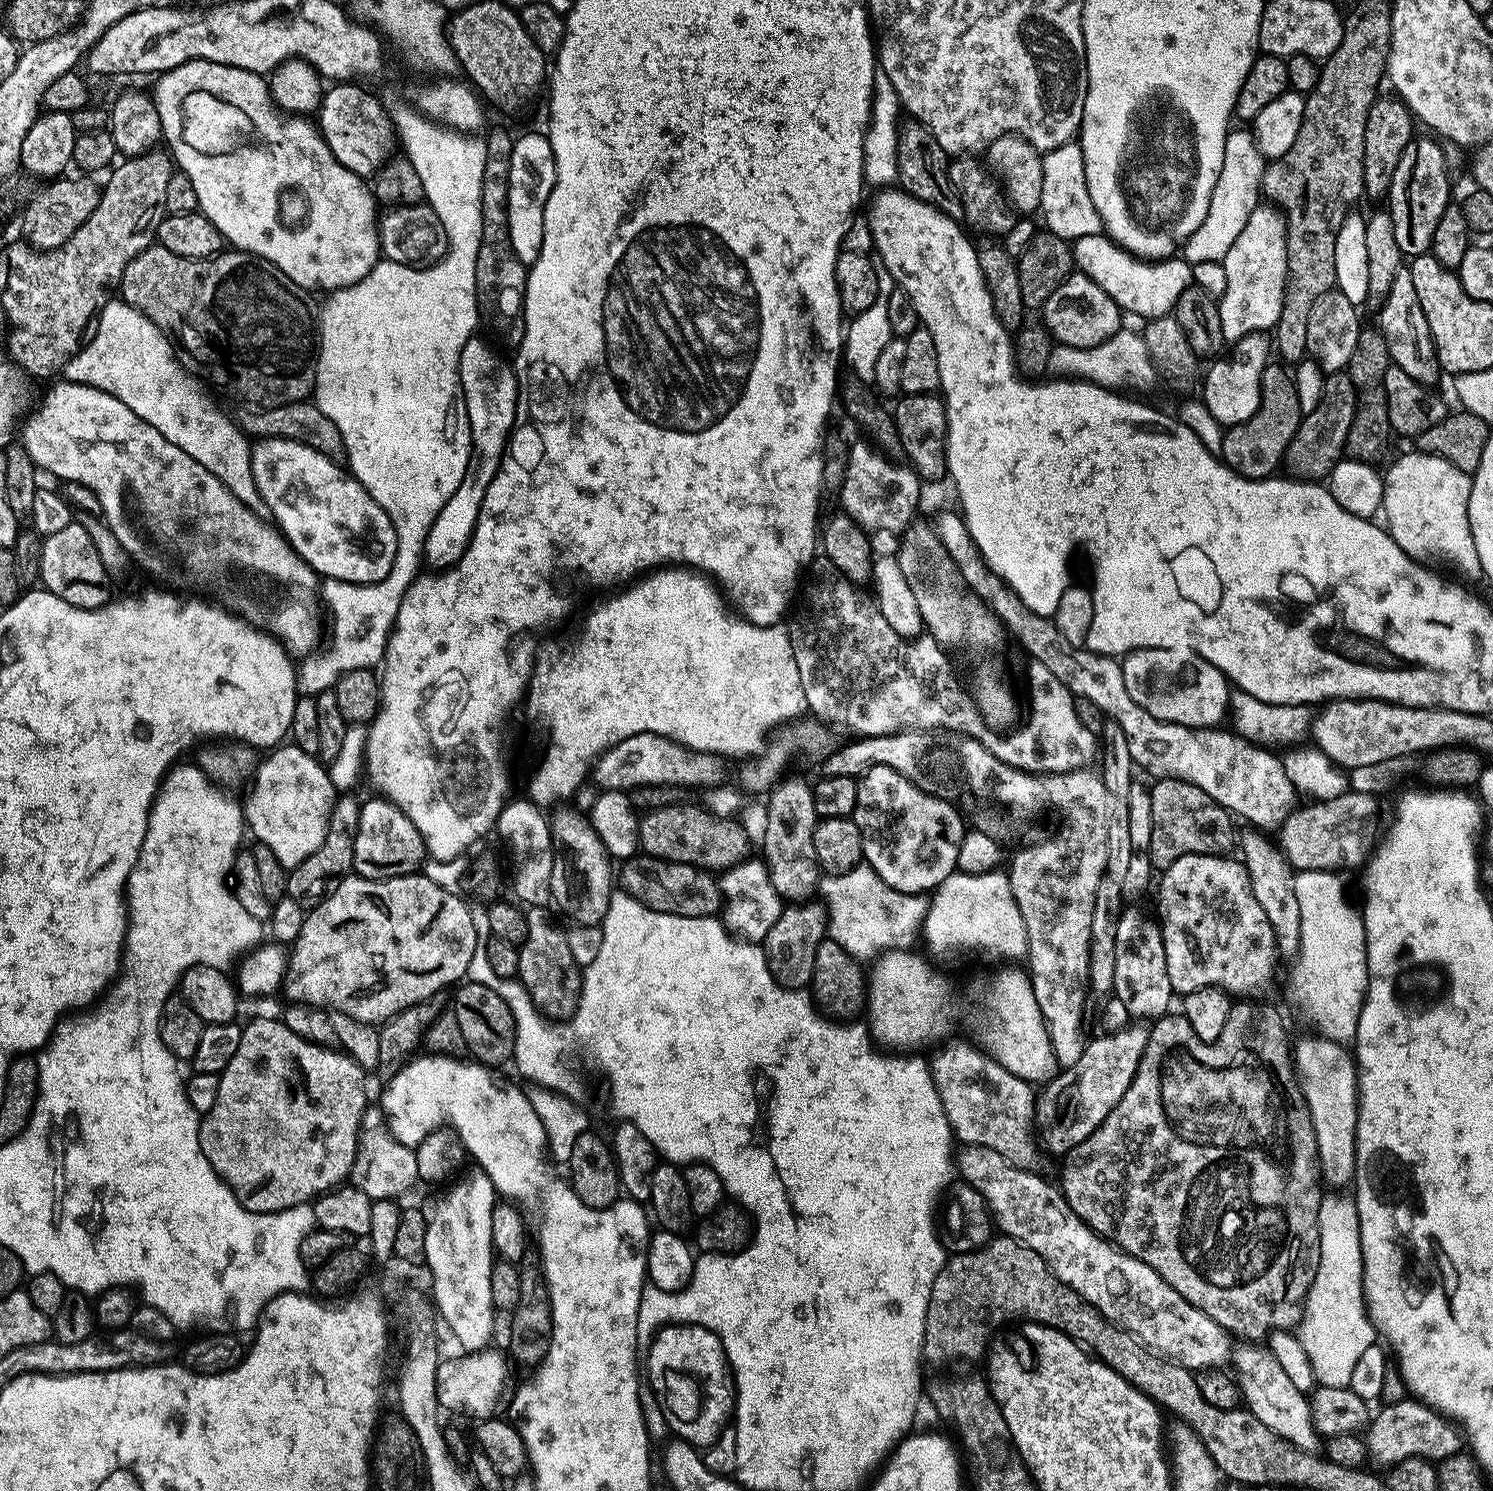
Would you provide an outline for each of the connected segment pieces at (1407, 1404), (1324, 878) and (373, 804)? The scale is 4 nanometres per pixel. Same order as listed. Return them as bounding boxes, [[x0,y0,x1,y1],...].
[[1366,1398,1462,1466],[1288,871,1368,1045],[352,798,426,880]]

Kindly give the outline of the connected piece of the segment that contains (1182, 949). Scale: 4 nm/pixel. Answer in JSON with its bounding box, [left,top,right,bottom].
[1160,854,1278,998]

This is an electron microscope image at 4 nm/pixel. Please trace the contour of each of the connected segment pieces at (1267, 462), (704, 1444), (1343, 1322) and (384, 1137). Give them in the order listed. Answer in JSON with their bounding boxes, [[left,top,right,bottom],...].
[[1218,362,1302,480],[648,1324,736,1449],[1298,1195,1378,1388],[350,1106,418,1200]]

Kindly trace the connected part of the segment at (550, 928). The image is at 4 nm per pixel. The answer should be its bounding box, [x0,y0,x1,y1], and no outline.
[518,908,582,1022]

